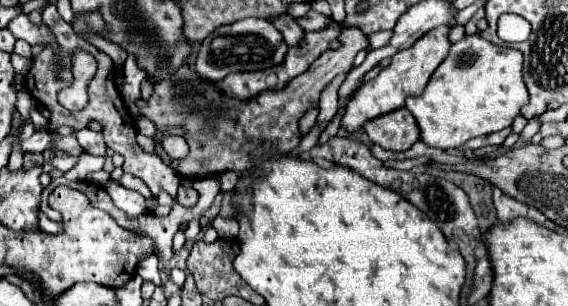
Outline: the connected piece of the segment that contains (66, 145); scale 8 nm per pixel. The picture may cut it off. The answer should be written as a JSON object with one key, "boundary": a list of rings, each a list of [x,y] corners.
{"boundary":[[[51,133],[51,135],[57,139],[55,147],[61,149],[61,151],[65,151],[67,155],[81,155],[83,153],[83,149],[79,147],[75,135],[69,135],[69,137],[61,137],[61,135],[55,135],[55,133]]]}

